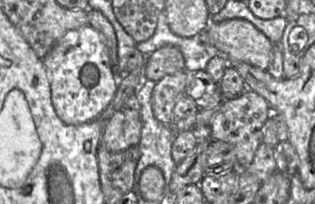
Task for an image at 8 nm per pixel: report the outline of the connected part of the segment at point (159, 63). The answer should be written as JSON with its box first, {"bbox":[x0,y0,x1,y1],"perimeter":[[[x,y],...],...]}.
{"bbox":[144,45,185,82],"perimeter":[[[173,45],[163,46],[146,57],[144,79],[158,82],[166,75],[181,72],[185,61],[181,51]]]}

